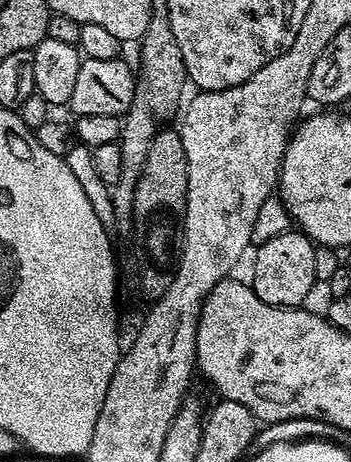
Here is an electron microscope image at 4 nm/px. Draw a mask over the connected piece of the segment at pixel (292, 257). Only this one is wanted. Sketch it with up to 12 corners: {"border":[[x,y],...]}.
{"border":[[291,229],[261,244],[252,286],[298,309],[316,286],[313,239]]}

